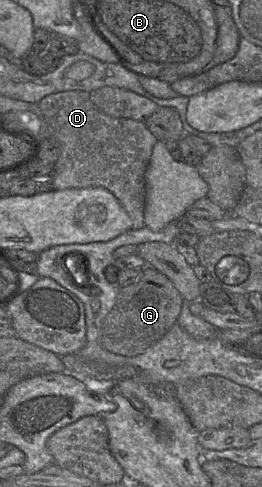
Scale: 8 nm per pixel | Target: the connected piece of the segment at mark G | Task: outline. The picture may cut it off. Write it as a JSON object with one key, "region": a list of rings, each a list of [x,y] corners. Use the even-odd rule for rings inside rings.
{"region":[[[146,266],[136,283],[120,288],[115,305],[102,322],[101,345],[109,352],[127,357],[145,352],[177,323],[183,301],[168,277]]]}

